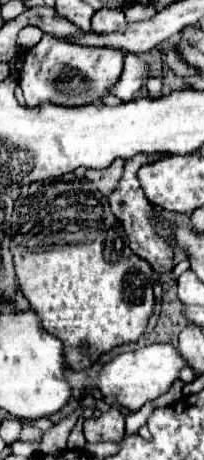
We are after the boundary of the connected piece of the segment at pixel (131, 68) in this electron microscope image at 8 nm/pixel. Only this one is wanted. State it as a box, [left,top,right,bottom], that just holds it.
[108,53,152,101]

